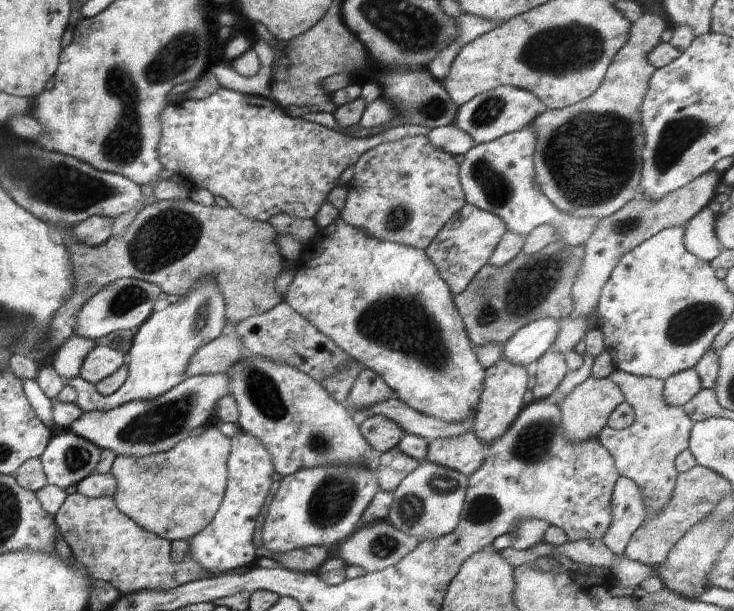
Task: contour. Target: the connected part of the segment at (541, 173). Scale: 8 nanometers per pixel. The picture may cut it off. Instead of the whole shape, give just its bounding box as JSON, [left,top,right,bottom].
[531,10,666,219]

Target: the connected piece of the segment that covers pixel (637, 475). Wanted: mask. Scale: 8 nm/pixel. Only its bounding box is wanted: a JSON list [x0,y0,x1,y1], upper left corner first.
[598,370,693,517]

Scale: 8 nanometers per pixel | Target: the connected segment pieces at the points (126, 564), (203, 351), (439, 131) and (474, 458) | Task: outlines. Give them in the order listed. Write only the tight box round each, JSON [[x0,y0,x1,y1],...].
[[55,491,208,591],[185,330,244,378],[427,125,477,155],[425,430,487,477]]

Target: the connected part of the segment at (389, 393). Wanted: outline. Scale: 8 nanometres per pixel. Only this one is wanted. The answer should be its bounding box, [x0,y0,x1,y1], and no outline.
[343,367,396,416]

